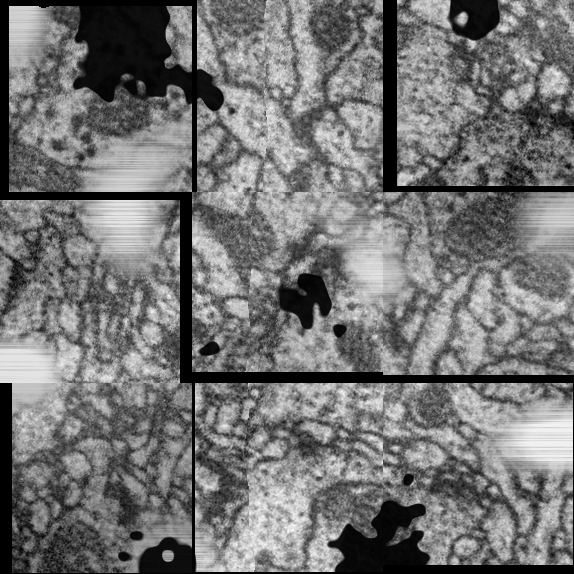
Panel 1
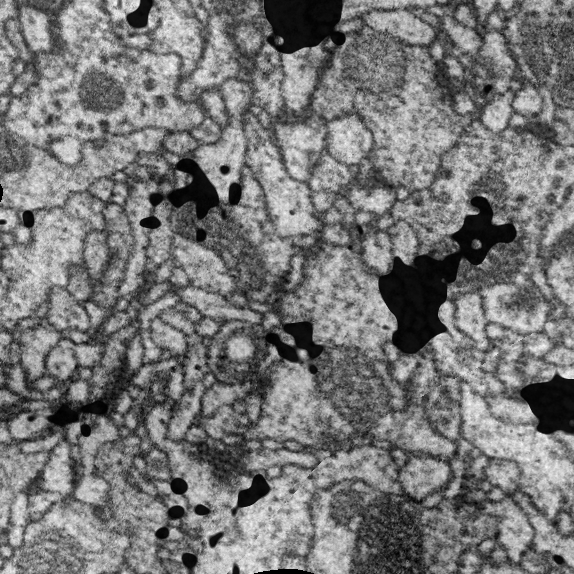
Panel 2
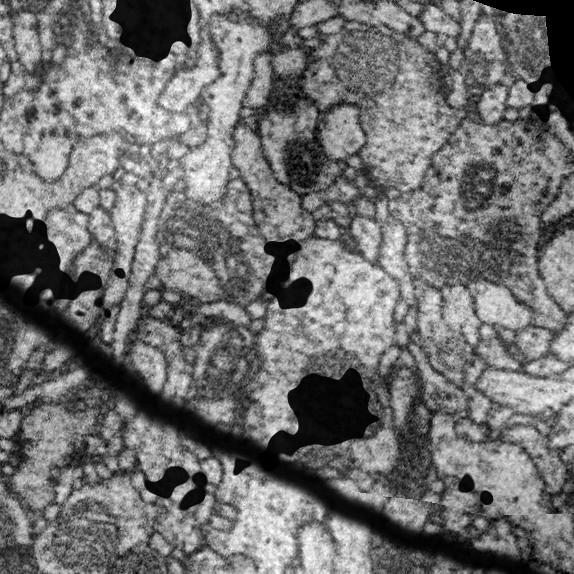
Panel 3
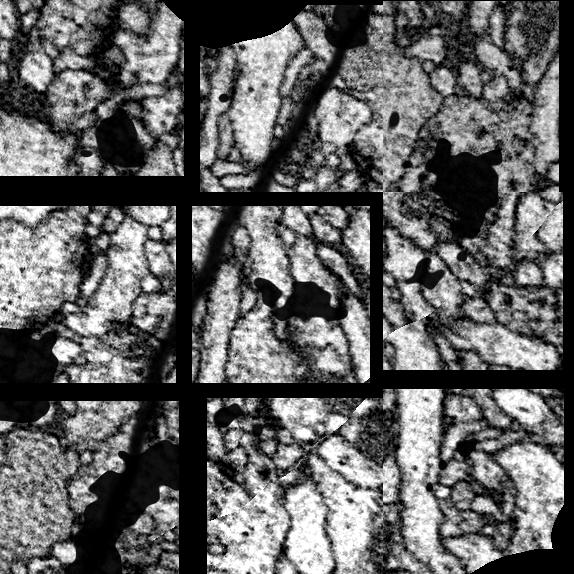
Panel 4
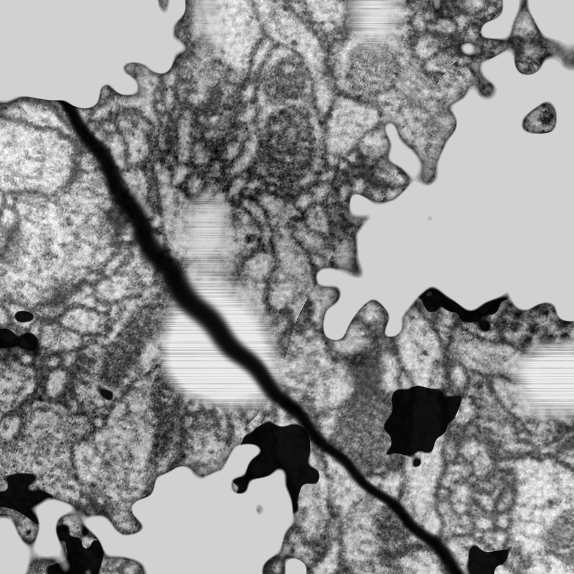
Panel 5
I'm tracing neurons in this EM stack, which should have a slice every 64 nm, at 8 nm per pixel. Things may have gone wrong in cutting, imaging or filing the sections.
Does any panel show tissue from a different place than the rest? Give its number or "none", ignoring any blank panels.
none

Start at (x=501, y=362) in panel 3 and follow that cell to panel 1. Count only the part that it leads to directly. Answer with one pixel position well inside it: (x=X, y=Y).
(x=538, y=332)

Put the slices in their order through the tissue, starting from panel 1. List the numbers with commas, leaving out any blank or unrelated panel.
1, 2, 3, 4, 5

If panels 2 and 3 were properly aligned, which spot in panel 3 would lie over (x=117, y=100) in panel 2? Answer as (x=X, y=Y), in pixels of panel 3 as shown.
(x=106, y=104)

